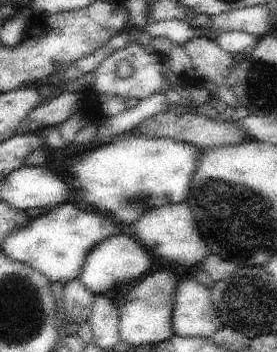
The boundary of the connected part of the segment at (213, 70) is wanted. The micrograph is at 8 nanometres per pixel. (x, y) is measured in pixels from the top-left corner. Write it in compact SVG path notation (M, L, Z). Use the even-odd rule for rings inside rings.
M206 36L194 38L185 45L185 53L190 56L200 80L210 80L218 87L213 99L224 101L228 107L238 105L232 86L226 77L235 70L238 60L235 55L225 52L216 42Z

